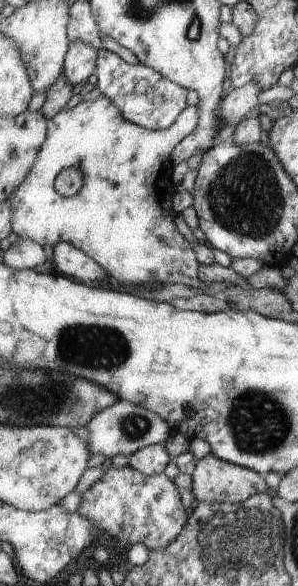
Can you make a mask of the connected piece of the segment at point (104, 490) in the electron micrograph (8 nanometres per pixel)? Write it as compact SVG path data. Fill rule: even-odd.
M127 466L108 469L82 494L78 513L96 521L96 525L102 526L104 533L122 543L122 547L144 543L149 551L154 551L172 544L186 528L188 515L184 507L182 495L178 495L178 487L164 472L148 475Z

